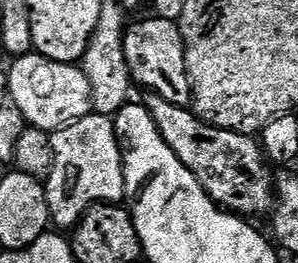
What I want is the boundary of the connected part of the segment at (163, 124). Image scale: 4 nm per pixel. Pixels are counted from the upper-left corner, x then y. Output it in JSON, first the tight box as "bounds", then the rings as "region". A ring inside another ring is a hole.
{"bounds":[144,94,274,218],"region":[[[153,94],[144,103],[156,130],[168,142],[172,154],[192,170],[200,186],[219,208],[243,218],[269,217],[274,211],[274,178],[272,165],[253,135],[229,132],[201,120],[190,108],[181,108]]]}

